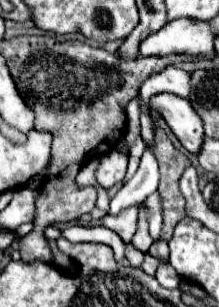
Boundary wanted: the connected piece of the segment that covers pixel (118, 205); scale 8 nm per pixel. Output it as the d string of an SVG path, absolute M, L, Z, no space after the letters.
M145 149L139 169L133 175L133 179L127 181L111 199L109 215L119 215L121 211L129 209L133 205L141 205L151 193L157 191L157 183L159 183L157 161L155 161L153 153L149 149Z

